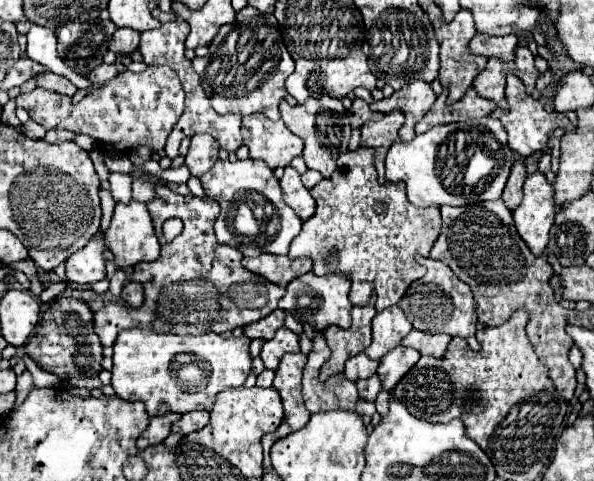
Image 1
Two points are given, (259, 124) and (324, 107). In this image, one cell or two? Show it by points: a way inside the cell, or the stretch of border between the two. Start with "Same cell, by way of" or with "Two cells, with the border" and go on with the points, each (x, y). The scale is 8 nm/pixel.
Two cells, with the border (280, 119), (283, 120), (285, 126), (288, 126), (293, 131), (293, 134), (296, 134), (303, 140), (304, 150), (302, 155)

